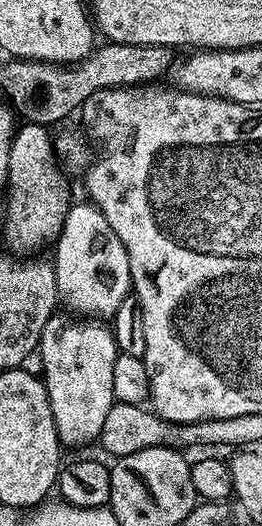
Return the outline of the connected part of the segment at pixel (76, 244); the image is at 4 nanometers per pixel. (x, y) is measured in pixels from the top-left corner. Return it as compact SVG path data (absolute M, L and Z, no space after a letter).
M76 202L69 209L65 219L65 225L61 229L58 239L53 244L55 259L55 289L58 298L71 311L79 315L88 315L91 321L114 320L117 309L129 297L132 290L131 274L129 273L129 257L125 253L125 245L121 245L121 237L109 229L109 221L90 202Z

